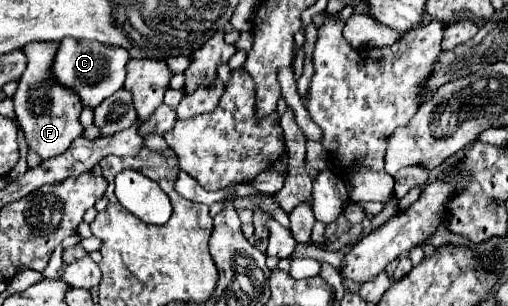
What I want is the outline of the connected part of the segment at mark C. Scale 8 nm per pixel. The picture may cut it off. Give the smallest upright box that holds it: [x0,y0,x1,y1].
[52,37,128,107]

